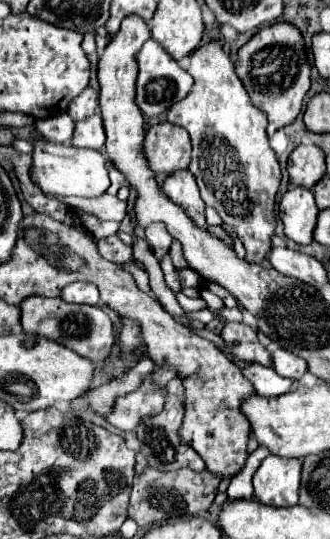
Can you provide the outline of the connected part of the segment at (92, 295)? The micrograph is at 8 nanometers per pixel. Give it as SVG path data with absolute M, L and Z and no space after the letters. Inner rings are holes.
M74 282L70 286L64 286L60 298L64 302L74 302L74 304L100 304L98 288L88 282Z

